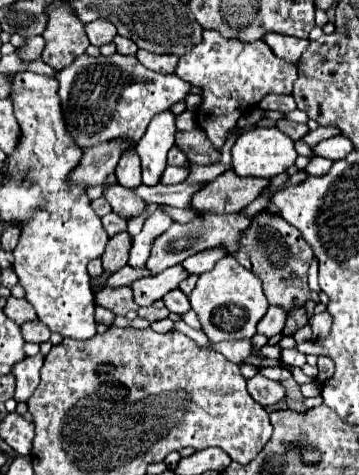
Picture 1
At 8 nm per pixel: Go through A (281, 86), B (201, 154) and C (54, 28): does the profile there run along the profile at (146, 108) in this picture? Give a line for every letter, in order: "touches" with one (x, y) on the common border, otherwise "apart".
A: touches (183, 79)
B: apart
C: touches (71, 63)

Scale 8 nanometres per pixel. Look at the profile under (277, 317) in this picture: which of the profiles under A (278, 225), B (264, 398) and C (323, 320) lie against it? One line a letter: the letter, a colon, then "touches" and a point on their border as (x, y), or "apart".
A: touches (279, 306)
B: apart
C: apart

